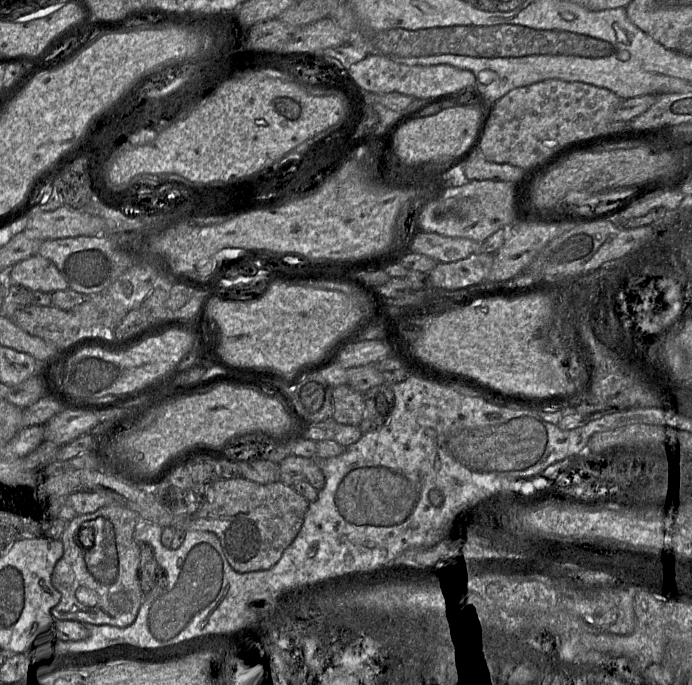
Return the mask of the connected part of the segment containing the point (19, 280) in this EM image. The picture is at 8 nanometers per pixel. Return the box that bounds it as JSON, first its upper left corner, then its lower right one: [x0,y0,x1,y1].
[5,254,69,294]

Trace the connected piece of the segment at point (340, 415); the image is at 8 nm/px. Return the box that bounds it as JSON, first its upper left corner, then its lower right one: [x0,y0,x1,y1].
[332,384,364,426]

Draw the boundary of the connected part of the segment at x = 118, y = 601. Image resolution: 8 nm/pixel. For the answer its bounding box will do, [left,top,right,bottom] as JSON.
[47,504,145,627]

